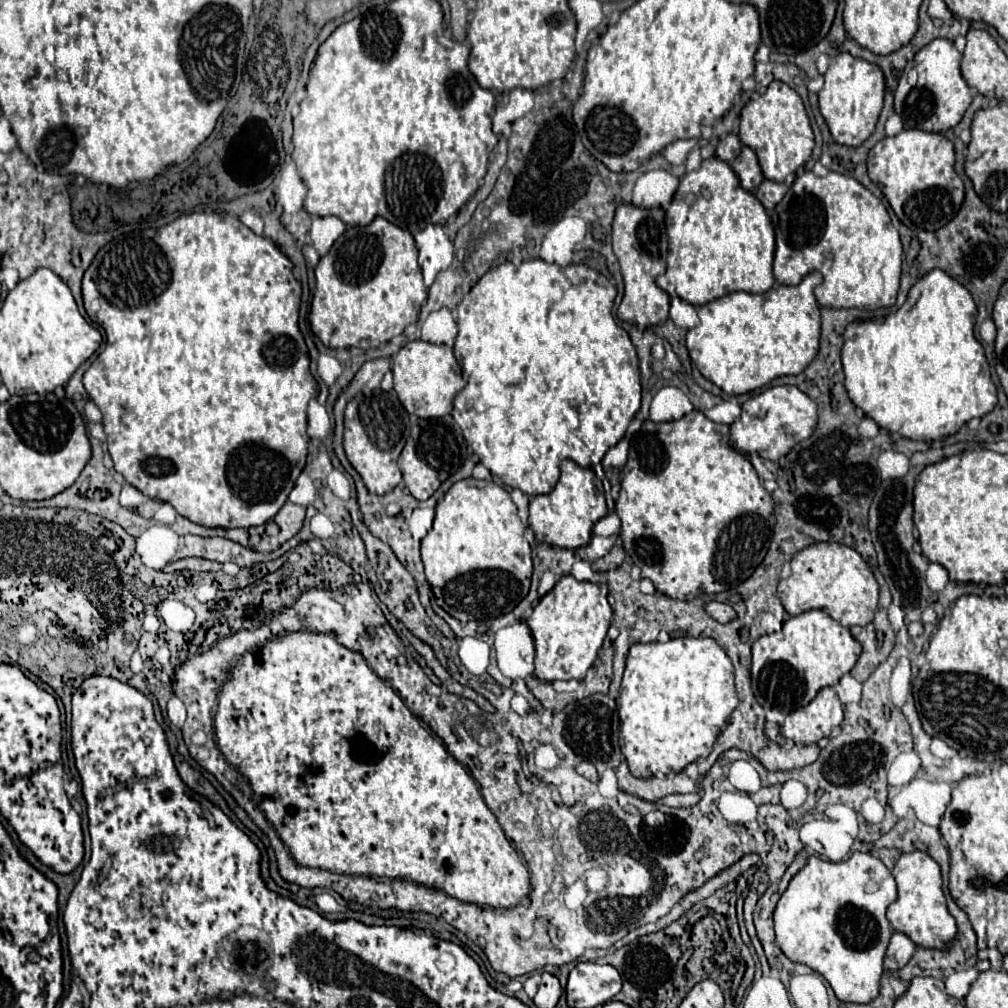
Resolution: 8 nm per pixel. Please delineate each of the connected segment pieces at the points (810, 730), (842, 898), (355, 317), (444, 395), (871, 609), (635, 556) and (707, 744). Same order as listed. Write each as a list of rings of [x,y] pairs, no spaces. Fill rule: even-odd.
[[[823,687],[807,707],[801,707],[785,717],[785,723],[781,725],[781,735],[785,739],[793,739],[795,743],[809,745],[817,743],[823,737],[829,737],[831,731],[841,725],[841,721],[843,721],[843,705],[837,699],[837,693],[833,691],[833,687]]]
[[[853,853],[847,861],[839,861],[839,863],[833,863],[833,861],[827,861],[827,859],[819,859],[819,857],[809,857],[805,867],[789,881],[789,887],[785,889],[785,893],[781,895],[777,907],[775,907],[775,941],[779,945],[779,949],[795,963],[803,963],[807,967],[811,967],[813,971],[817,971],[819,975],[823,975],[827,979],[827,983],[831,985],[833,993],[837,995],[839,1001],[847,1001],[847,1003],[869,1003],[873,1001],[877,995],[879,995],[879,979],[883,975],[883,957],[885,957],[885,951],[887,951],[887,945],[889,945],[889,939],[891,939],[891,927],[889,927],[889,921],[885,917],[885,911],[887,907],[897,899],[897,885],[895,885],[895,879],[891,875],[891,871],[883,865],[883,861],[871,853]]]
[[[375,217],[365,227],[347,225],[347,231],[333,243],[329,253],[321,257],[315,269],[315,291],[311,301],[311,329],[323,341],[325,347],[359,347],[359,349],[375,349],[381,343],[391,341],[401,335],[407,325],[417,323],[419,309],[427,300],[427,287],[423,285],[421,267],[417,263],[417,247],[415,239],[409,231],[389,223],[383,217]]]
[[[421,339],[409,341],[399,353],[393,355],[393,382],[397,397],[401,399],[403,407],[417,417],[443,417],[453,411],[455,395],[465,387],[461,367],[453,355],[451,347],[425,343]]]
[[[827,541],[809,545],[791,559],[791,577],[781,579],[779,599],[789,615],[821,609],[849,629],[853,625],[863,627],[873,621],[879,601],[879,585],[873,571],[855,549]]]
[[[691,411],[689,415],[685,415],[677,421],[669,421],[669,423],[645,421],[641,425],[641,429],[631,439],[629,459],[625,463],[625,471],[623,471],[620,486],[619,497],[615,501],[615,509],[617,509],[617,515],[621,520],[619,536],[623,541],[623,547],[631,555],[633,563],[641,569],[641,577],[651,579],[659,593],[673,597],[673,599],[683,599],[683,601],[695,599],[697,595],[703,595],[703,593],[709,593],[709,595],[721,593],[721,591],[733,589],[739,583],[743,583],[757,569],[757,565],[763,561],[763,557],[765,557],[763,551],[765,551],[765,547],[773,535],[773,525],[775,525],[773,499],[765,491],[763,483],[757,477],[757,471],[747,461],[747,457],[729,445],[729,427],[723,423],[715,423],[715,421],[707,419],[701,411]]]
[[[683,636],[669,639],[667,643],[635,643],[629,649],[627,655],[627,667],[625,667],[625,675],[623,675],[623,683],[621,683],[621,695],[619,695],[619,719],[621,719],[621,727],[619,727],[619,745],[621,745],[621,753],[627,759],[629,771],[631,775],[637,777],[653,777],[655,773],[669,773],[669,771],[683,771],[689,763],[697,761],[697,759],[705,759],[711,749],[713,743],[721,731],[721,725],[729,719],[729,715],[735,711],[737,707],[737,693],[735,693],[735,683],[733,683],[733,667],[731,667],[731,659],[727,657],[727,653],[711,639],[711,637],[695,637]]]

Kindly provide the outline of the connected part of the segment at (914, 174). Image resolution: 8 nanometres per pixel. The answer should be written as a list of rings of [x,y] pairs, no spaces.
[[[907,129],[895,137],[885,137],[869,151],[867,167],[871,181],[881,187],[895,215],[909,229],[937,231],[949,223],[963,205],[965,183],[955,171],[955,149],[941,133]]]

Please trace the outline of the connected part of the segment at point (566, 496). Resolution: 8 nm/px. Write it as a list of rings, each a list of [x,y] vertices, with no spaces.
[[[575,461],[561,463],[561,479],[547,495],[535,495],[529,501],[529,527],[541,543],[577,549],[589,543],[593,525],[607,515],[605,493],[601,479],[591,471],[579,467]]]

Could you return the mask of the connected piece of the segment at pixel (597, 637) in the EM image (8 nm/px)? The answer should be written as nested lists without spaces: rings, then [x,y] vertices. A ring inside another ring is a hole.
[[[563,575],[523,619],[535,641],[535,675],[549,683],[555,679],[581,681],[605,641],[611,617],[611,605],[595,583],[577,581],[573,575]]]

